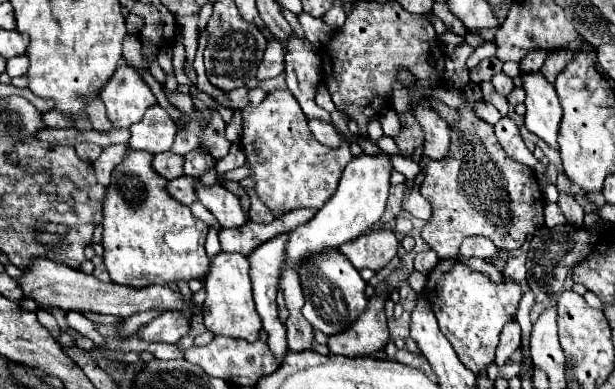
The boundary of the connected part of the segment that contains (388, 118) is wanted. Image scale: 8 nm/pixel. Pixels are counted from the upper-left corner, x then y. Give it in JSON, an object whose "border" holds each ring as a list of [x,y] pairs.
{"border":[[[389,108],[383,116],[381,116],[381,124],[383,124],[383,132],[391,138],[395,138],[401,132],[401,124],[399,124],[399,116]]]}

